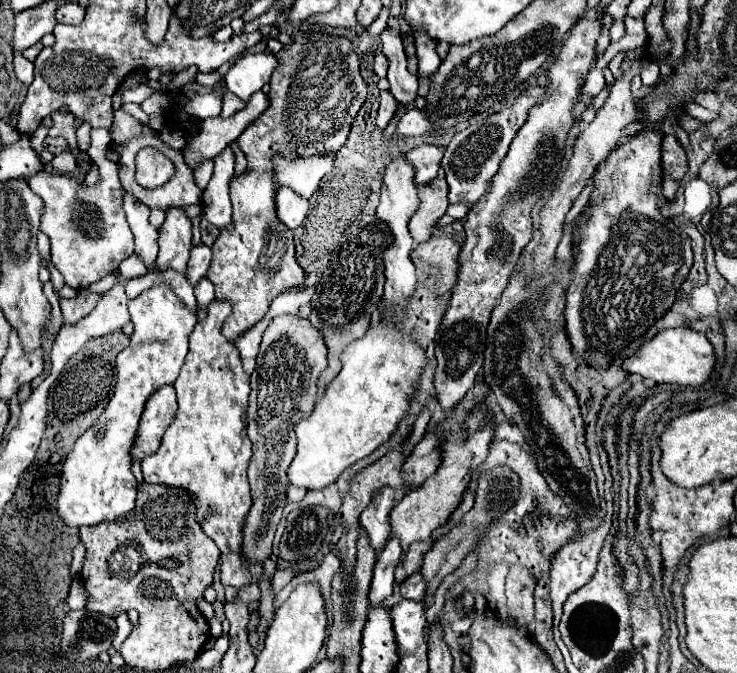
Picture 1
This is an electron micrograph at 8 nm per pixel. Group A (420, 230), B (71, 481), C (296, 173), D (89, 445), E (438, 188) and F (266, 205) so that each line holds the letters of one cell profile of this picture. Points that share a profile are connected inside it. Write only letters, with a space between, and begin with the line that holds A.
A E
B D
C
F

